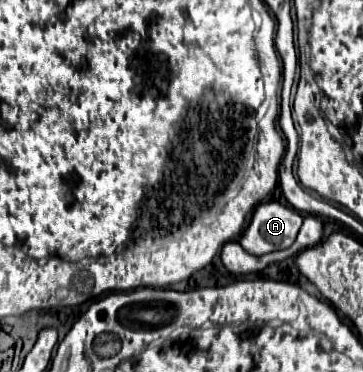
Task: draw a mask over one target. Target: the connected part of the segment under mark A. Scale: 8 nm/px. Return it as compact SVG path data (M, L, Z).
M262 202L256 206L248 228L238 238L240 246L254 256L288 248L302 226L302 214L280 202Z

